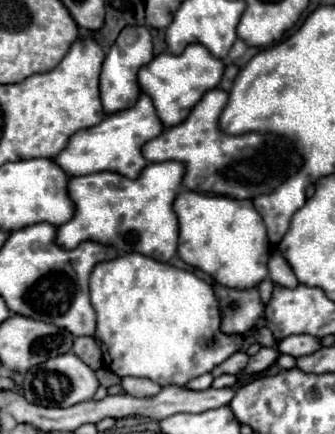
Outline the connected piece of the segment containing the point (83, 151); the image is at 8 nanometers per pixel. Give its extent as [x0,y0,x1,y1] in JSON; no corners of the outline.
[53,94,163,178]

